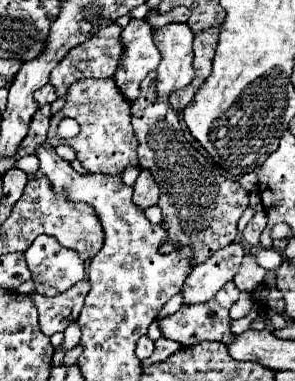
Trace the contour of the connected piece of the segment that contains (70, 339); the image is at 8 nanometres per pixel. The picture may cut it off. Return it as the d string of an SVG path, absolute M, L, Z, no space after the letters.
M73 322L73 324L65 330L65 340L63 340L63 344L59 346L59 350L61 350L61 352L67 352L67 350L73 350L77 344L79 344L79 326L77 326L77 322Z

